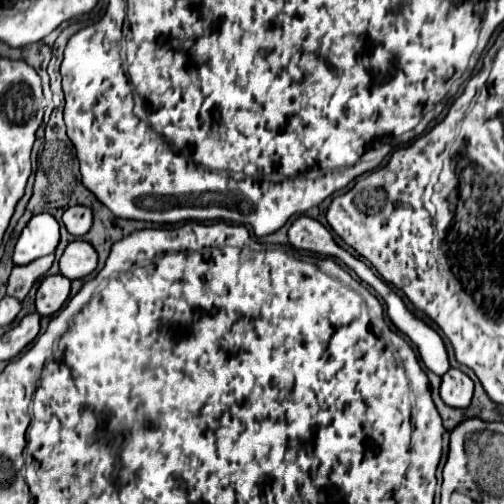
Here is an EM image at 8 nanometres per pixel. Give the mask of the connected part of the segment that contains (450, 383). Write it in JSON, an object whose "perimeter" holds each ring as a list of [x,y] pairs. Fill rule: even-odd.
{"perimeter":[[[450,368],[442,376],[440,396],[448,406],[452,406],[452,408],[468,408],[472,392],[474,392],[474,382],[462,370]]]}

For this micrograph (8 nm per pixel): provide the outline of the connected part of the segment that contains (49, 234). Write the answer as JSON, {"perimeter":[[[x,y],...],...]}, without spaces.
{"perimeter":[[[38,214],[34,216],[26,228],[22,230],[16,248],[14,248],[14,264],[24,266],[30,264],[42,256],[54,254],[60,232],[58,232],[58,222],[54,220],[52,214]]]}

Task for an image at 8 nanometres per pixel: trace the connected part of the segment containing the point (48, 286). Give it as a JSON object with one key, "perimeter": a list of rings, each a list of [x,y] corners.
{"perimeter":[[[62,274],[46,276],[36,292],[36,312],[40,316],[56,314],[70,294],[70,280]]]}

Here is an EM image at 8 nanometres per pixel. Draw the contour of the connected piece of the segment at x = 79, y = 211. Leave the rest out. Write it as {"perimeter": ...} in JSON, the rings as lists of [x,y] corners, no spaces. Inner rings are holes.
{"perimeter":[[[72,206],[64,212],[62,222],[72,236],[84,236],[92,226],[92,210],[88,210],[86,206]]]}

